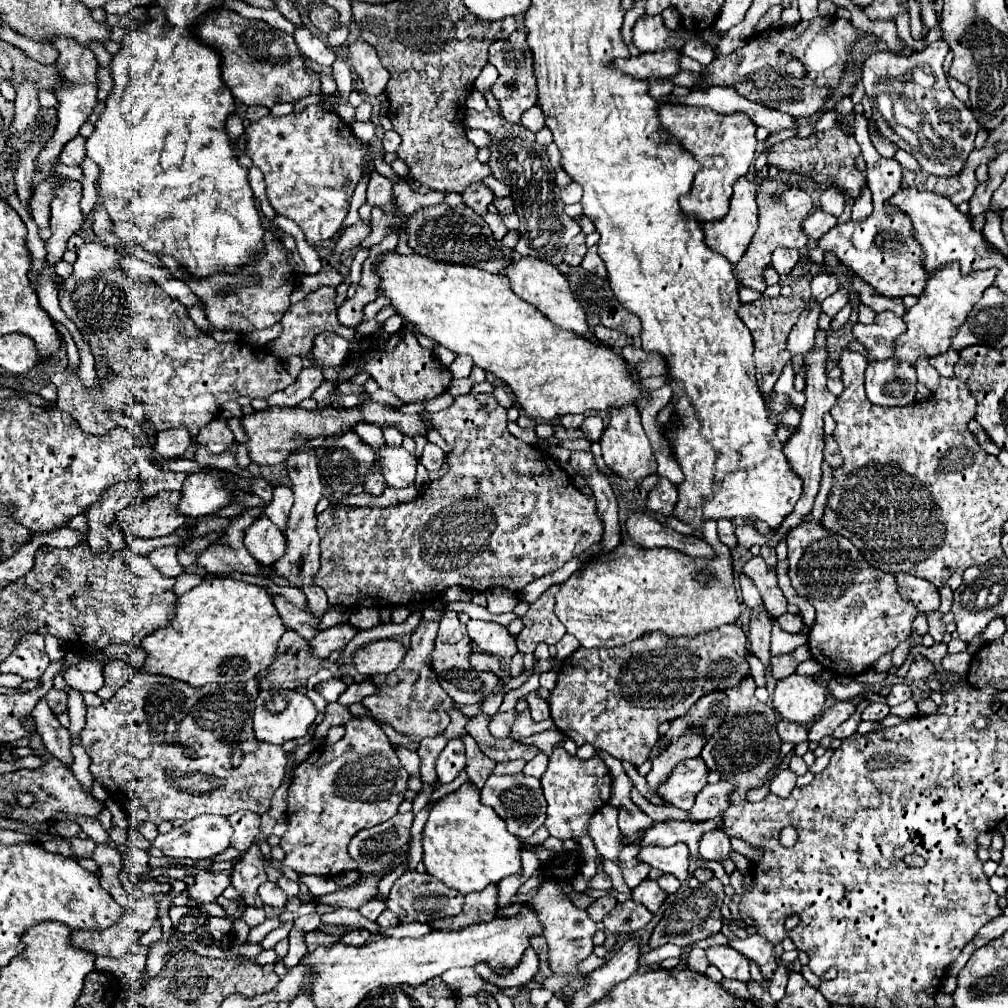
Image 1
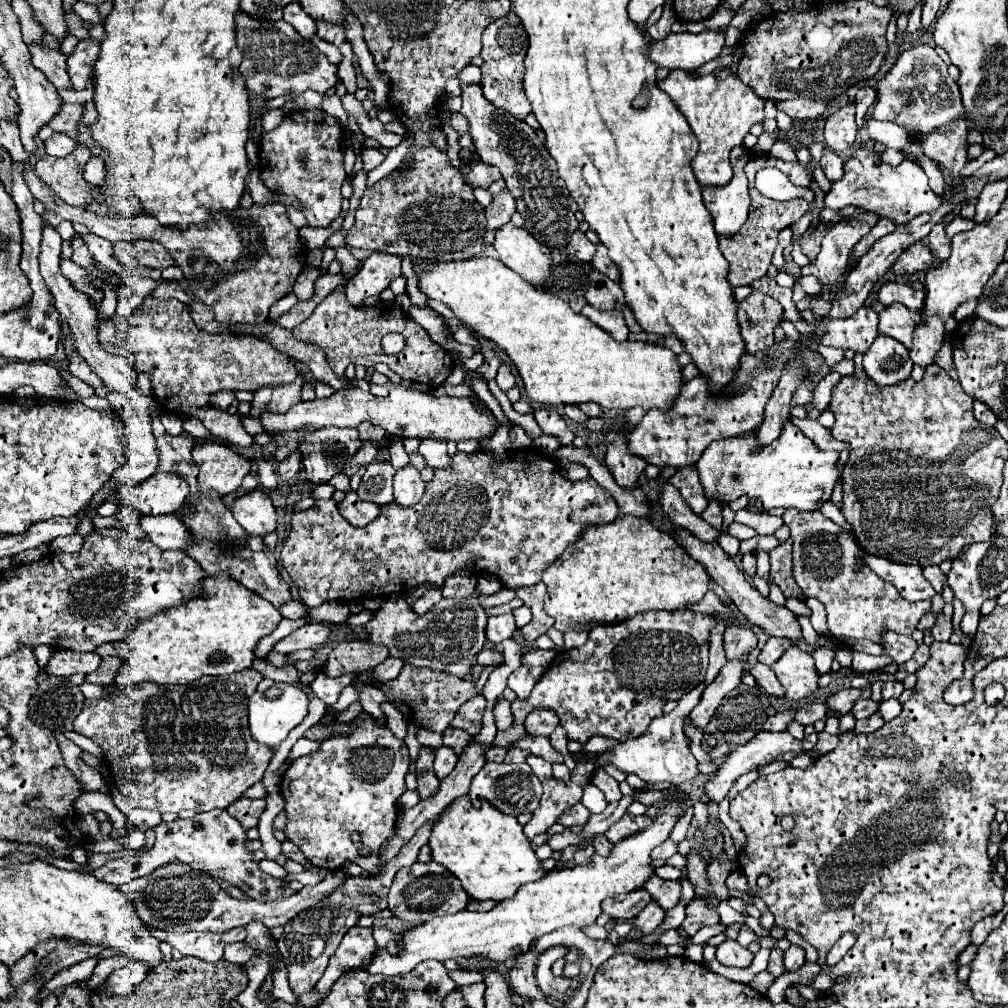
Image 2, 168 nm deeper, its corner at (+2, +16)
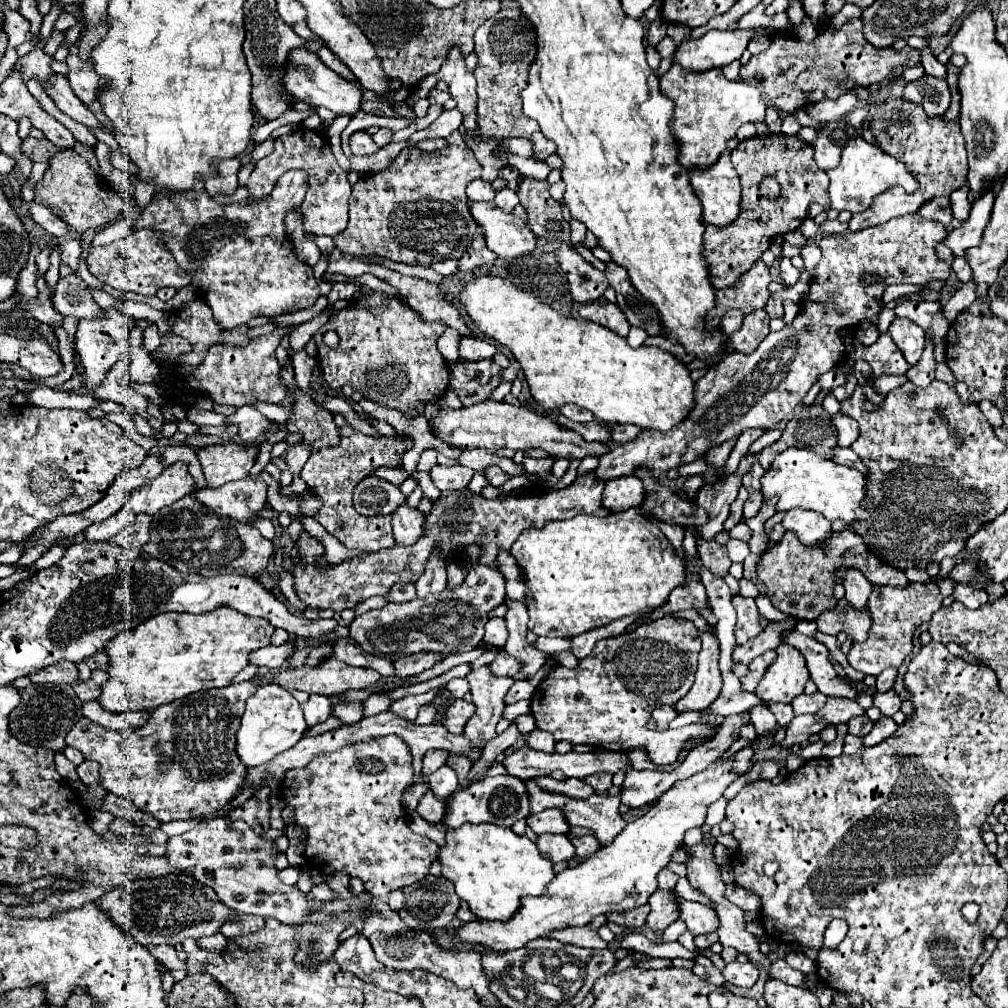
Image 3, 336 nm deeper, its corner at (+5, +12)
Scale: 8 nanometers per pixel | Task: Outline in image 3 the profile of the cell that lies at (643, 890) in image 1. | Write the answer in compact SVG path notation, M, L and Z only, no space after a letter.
M680 896L676 898L676 904L680 908L680 920L686 922L688 930L694 936L706 934L706 932L718 928L718 918L714 916L714 910L710 906L704 906L700 902L690 902Z

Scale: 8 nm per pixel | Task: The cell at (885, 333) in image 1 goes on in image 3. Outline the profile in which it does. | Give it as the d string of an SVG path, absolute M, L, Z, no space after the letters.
M896 318L888 328L890 338L902 350L908 364L916 364L924 350L924 330L908 318Z

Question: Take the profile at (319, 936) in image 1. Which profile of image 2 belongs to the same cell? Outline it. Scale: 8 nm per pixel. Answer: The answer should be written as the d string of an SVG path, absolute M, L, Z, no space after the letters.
M433 818L433 820L429 820L429 824L421 826L415 832L415 836L411 838L411 842L401 848L397 858L393 858L385 866L381 876L349 876L349 874L343 874L343 886L335 888L329 896L325 896L325 900L313 904L313 908L307 908L305 912L299 912L293 920L289 920L285 924L285 930L283 930L281 938L277 940L277 948L283 956L283 962L287 964L289 984L291 984L291 990L295 994L311 992L315 988L315 984L319 982L319 978L323 976L323 972L327 968L331 954L337 950L341 938L345 936L345 932L351 926L357 924L357 920L361 916L373 916L373 914L387 908L387 892L391 888L393 876L399 872L401 866L411 866L411 864L417 862L419 848L423 844L427 844L435 822L437 822L437 818Z

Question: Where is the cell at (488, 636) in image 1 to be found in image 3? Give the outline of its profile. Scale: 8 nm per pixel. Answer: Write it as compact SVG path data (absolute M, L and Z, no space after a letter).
M490 618L486 624L486 634L484 642L494 644L494 646L504 646L508 640L508 630L506 630L506 620L504 618Z

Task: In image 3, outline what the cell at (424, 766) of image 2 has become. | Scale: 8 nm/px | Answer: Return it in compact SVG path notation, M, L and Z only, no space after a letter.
M428 788L426 794L422 796L422 800L418 802L418 808L416 810L430 824L438 824L442 820L442 816L444 816L444 800L436 798L434 792Z

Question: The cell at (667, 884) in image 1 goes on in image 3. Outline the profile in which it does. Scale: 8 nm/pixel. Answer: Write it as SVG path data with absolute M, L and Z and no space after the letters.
M662 870L658 874L658 888L664 888L664 890L672 890L678 882L678 874L670 872L670 870Z

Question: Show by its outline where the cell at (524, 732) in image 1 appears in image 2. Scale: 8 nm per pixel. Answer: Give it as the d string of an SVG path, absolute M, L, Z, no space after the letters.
M521 666L521 668L517 668L517 670L509 676L507 686L517 694L517 698L525 700L525 698L529 698L531 690L533 690L533 686L535 686L535 678L529 674L529 668L527 668L527 666Z

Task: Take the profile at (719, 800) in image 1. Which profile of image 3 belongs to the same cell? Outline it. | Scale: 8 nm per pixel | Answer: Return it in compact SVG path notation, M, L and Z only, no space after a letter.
M804 714L804 716L796 716L790 726L786 728L786 738L782 740L780 748L788 750L794 744L802 744L804 740L808 740L812 734L820 732L822 728L826 728L830 722L826 720L818 720L814 714Z

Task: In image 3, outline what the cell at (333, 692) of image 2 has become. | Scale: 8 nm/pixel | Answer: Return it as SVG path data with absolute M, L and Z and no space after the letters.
M312 694L308 698L308 702L302 704L302 710L304 710L306 722L310 726L314 726L318 722L324 722L330 716L330 698L322 696L322 694Z

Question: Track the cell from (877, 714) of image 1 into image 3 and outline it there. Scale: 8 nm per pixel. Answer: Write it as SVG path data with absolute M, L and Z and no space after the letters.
M864 714L864 716L854 716L848 722L848 732L856 734L856 736L866 736L872 730L872 720Z

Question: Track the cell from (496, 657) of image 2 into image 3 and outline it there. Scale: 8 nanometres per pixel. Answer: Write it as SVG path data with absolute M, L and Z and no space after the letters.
M500 654L494 662L488 664L490 672L496 674L496 676L514 676L518 670L520 670L520 662L508 654Z

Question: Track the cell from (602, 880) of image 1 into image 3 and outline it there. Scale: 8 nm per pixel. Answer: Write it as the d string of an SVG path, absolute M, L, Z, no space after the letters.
M546 834L546 836L538 836L538 850L542 850L544 856L548 856L548 860L552 862L562 862L562 860L570 860L576 854L576 848L570 844L568 836L564 834Z

